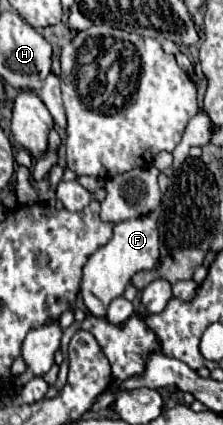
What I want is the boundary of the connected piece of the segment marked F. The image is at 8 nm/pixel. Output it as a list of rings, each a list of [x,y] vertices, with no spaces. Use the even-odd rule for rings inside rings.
[[[138,217],[138,219],[124,219],[114,225],[114,233],[110,241],[100,247],[86,263],[82,275],[82,297],[86,309],[96,315],[104,317],[106,309],[112,299],[122,297],[126,285],[130,283],[132,275],[138,271],[148,271],[158,267],[160,263],[160,235],[158,235],[158,221],[152,217]]]

